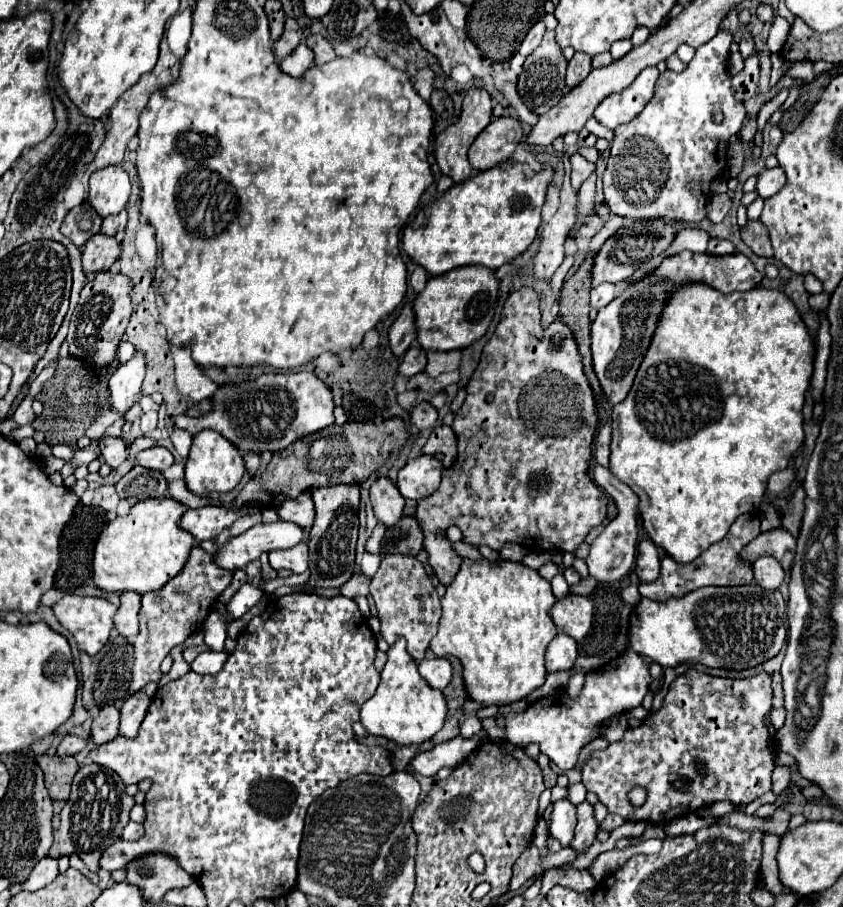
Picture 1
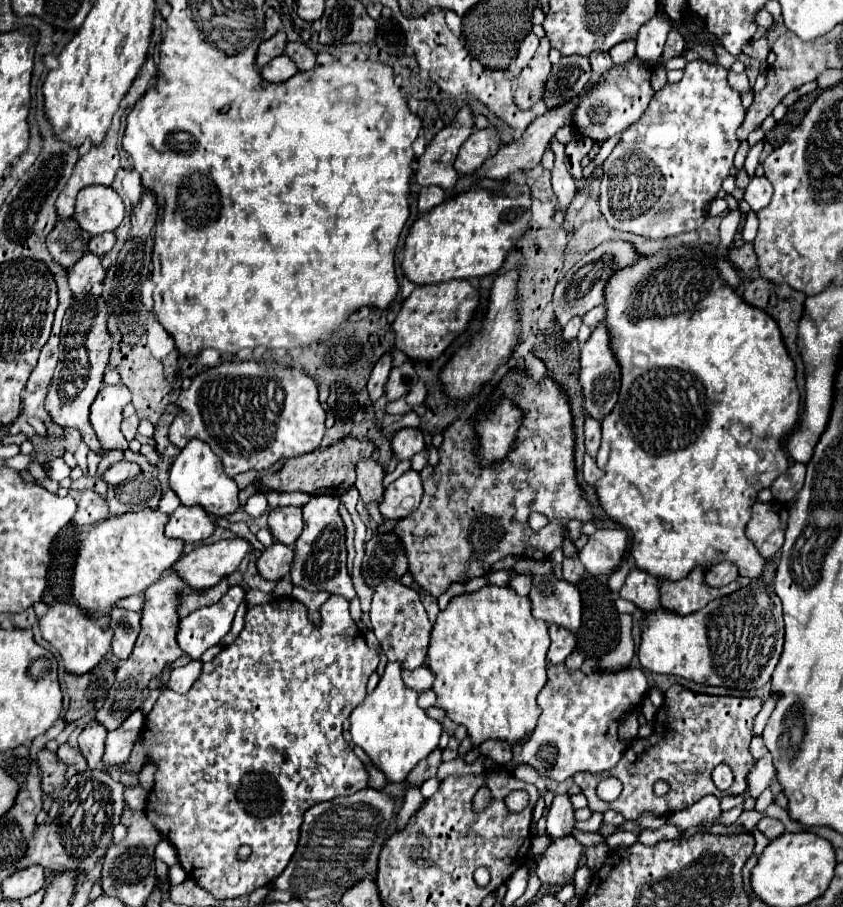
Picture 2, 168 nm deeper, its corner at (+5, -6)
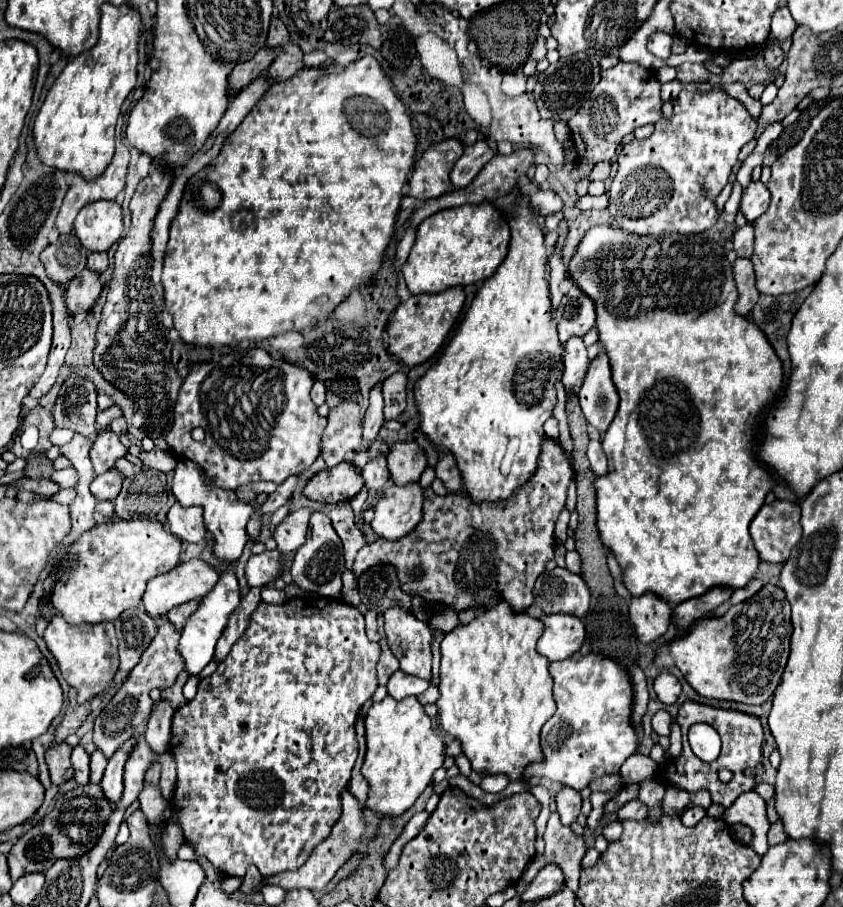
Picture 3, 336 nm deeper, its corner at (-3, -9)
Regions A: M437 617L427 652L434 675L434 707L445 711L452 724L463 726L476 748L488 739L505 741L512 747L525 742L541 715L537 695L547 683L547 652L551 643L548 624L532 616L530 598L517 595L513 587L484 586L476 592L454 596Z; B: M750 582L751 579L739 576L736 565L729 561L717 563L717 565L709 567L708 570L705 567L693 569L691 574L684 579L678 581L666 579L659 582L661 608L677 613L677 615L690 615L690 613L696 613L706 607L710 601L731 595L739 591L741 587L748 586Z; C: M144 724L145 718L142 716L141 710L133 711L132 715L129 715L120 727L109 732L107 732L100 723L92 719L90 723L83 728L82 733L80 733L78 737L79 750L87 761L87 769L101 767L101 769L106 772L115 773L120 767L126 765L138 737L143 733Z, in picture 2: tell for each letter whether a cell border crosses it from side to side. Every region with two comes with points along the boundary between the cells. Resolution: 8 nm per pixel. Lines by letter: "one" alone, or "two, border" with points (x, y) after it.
A: one
B: two, border (707, 570), (703, 575), (703, 580), (713, 587), (728, 584), (738, 576)
C: two, border (107, 732), (104, 739), (104, 750), (100, 766)

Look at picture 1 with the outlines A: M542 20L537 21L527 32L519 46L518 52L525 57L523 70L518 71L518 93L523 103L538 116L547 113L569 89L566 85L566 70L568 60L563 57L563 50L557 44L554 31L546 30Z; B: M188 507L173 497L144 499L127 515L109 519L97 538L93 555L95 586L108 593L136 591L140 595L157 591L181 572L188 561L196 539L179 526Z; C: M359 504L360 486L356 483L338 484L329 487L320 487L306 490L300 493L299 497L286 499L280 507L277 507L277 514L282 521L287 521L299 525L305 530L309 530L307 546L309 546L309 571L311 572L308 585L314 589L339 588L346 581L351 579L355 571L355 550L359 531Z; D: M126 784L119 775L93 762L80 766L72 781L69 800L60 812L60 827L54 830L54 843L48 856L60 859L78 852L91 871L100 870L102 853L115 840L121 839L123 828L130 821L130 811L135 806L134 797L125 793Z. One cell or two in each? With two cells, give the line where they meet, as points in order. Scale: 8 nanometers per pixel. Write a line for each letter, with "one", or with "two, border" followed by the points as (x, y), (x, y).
A: two, border (546, 30), (540, 42), (525, 58)
B: one
C: two, border (312, 490), (315, 516), (309, 530)
D: one

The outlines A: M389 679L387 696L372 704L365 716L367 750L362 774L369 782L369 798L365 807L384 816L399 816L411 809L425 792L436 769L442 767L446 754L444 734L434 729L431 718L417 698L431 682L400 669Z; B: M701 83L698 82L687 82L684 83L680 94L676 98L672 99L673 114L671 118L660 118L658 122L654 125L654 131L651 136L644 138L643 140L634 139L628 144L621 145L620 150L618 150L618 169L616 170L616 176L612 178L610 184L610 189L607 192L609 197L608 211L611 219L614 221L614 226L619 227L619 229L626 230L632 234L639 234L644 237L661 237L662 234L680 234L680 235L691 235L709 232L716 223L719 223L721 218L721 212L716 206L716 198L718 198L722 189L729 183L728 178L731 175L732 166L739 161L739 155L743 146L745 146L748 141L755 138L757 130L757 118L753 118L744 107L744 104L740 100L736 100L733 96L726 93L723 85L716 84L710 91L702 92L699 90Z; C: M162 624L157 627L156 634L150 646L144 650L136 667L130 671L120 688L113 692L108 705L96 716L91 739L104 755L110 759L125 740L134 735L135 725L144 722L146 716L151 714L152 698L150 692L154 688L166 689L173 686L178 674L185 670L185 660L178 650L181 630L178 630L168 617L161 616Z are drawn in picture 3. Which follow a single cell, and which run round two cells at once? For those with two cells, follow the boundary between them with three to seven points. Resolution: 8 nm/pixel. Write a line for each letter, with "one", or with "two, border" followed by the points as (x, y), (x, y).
A: two, border (388, 694), (396, 698), (412, 694), (416, 697)
B: one
C: one

